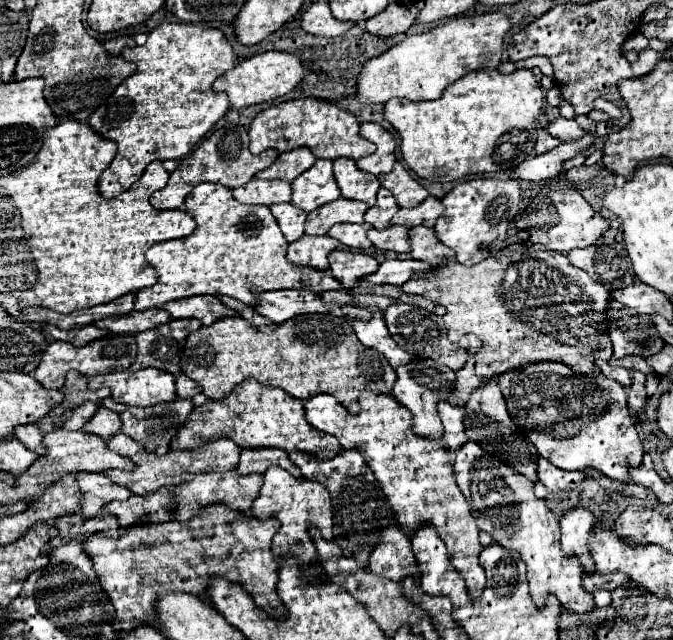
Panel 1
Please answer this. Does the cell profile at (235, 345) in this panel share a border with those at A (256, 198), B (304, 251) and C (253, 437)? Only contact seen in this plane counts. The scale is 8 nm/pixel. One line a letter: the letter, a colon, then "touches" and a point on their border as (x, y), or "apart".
A: apart
B: apart
C: touches (260, 383)

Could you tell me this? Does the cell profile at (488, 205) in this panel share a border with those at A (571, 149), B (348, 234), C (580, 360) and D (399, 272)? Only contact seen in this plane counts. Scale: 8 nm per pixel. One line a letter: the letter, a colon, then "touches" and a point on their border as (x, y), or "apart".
A: touches (517, 178)
B: apart
C: touches (470, 265)
D: apart

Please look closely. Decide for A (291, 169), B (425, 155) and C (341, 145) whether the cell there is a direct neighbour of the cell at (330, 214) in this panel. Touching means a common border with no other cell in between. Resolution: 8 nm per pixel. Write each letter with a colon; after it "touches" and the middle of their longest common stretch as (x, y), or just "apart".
A: apart
B: apart
C: apart

